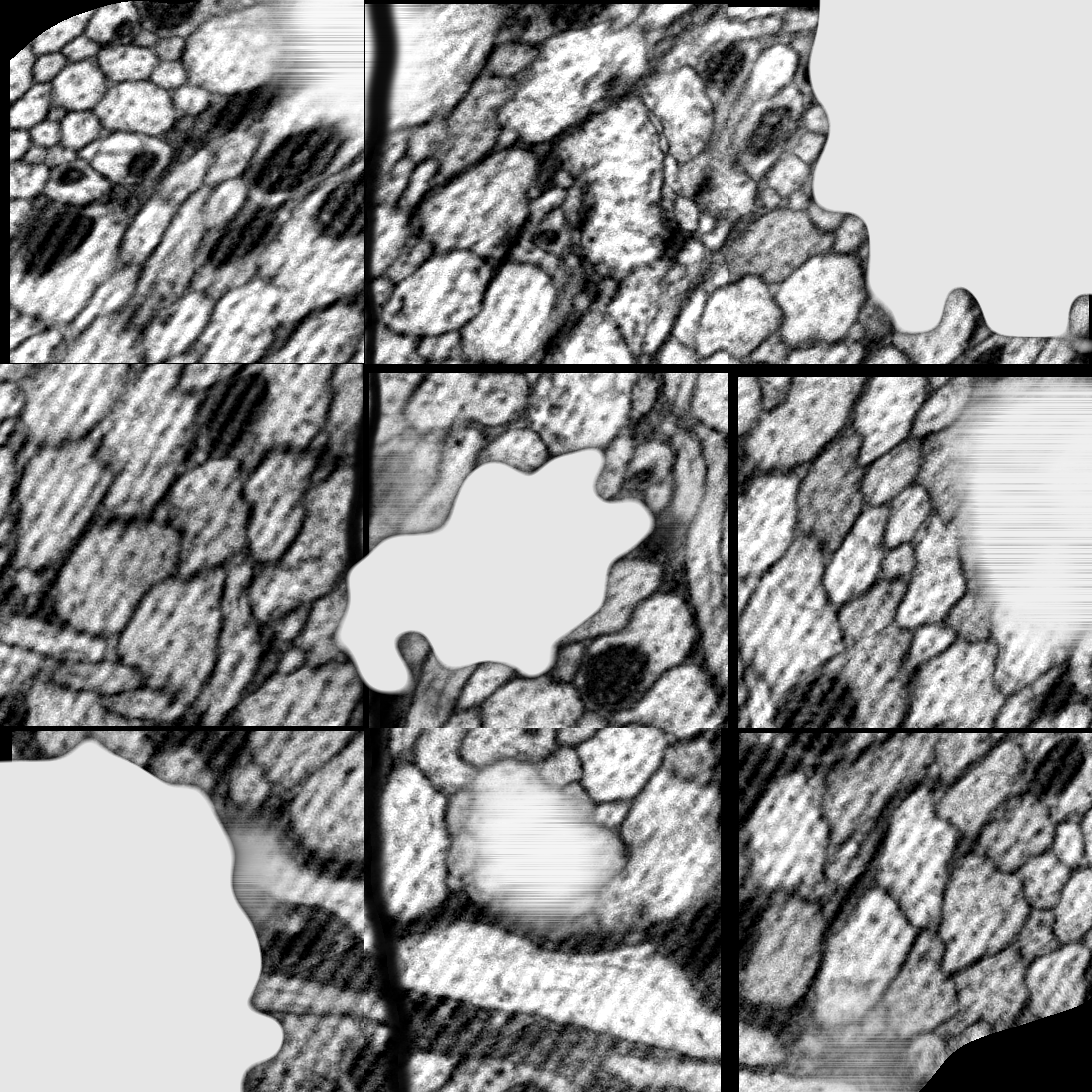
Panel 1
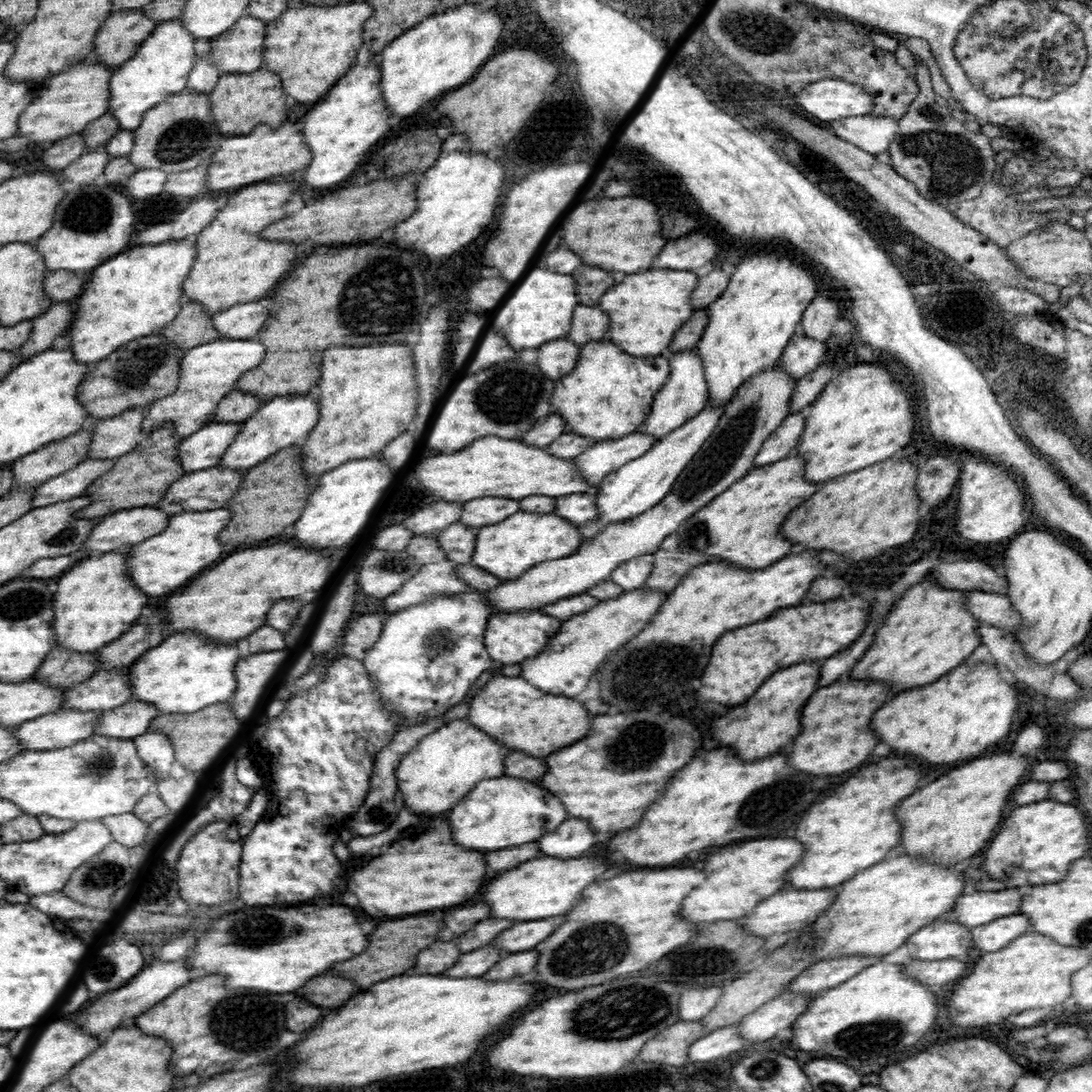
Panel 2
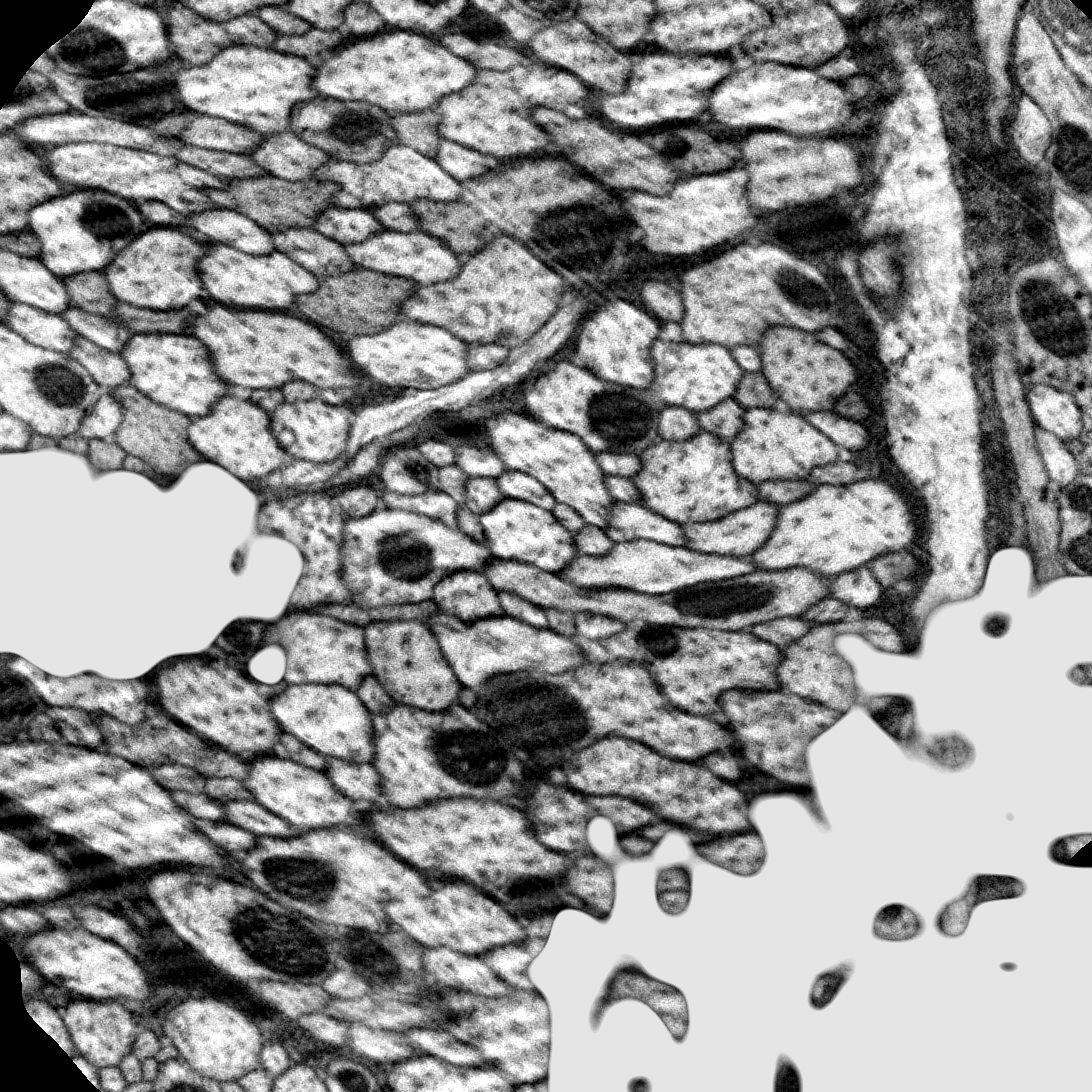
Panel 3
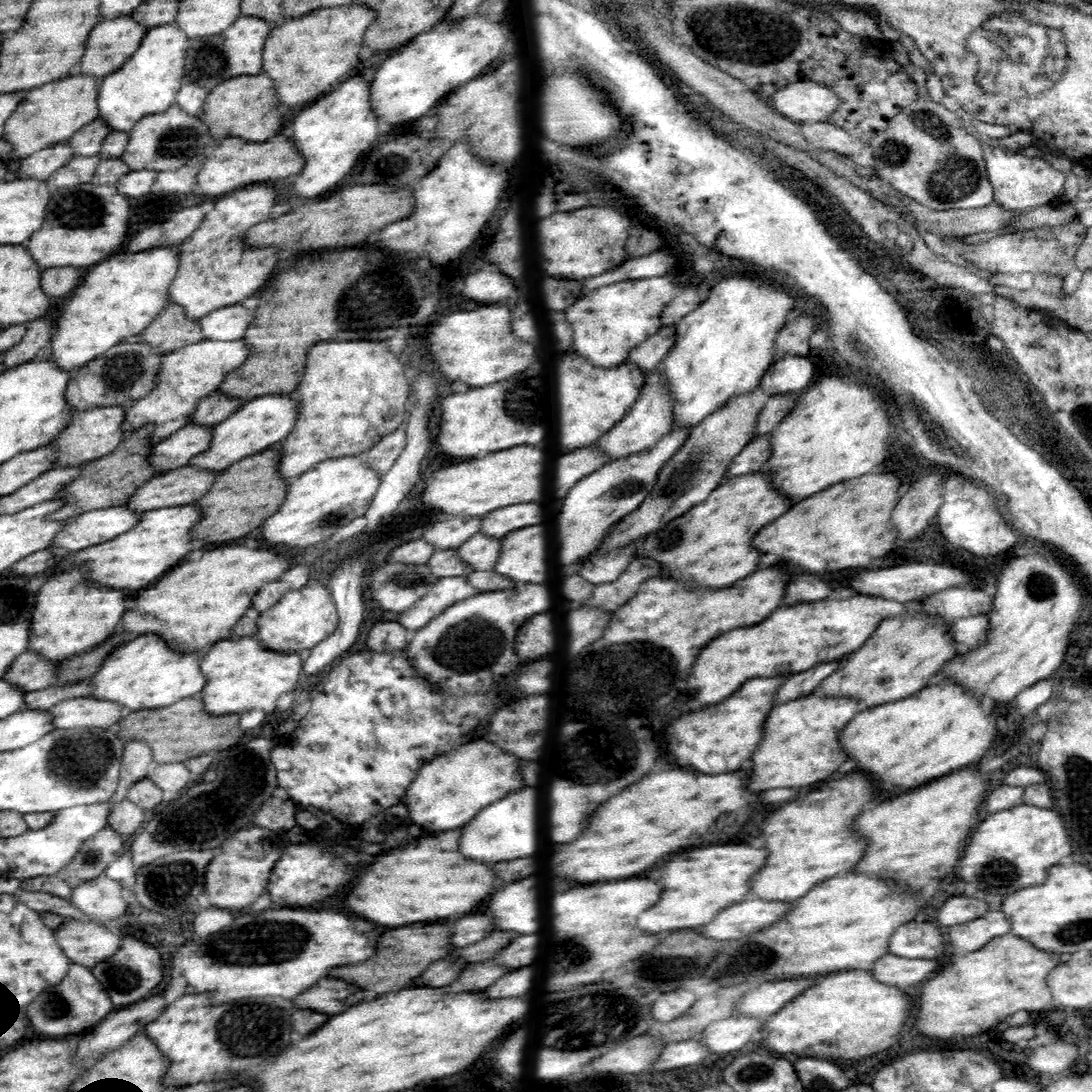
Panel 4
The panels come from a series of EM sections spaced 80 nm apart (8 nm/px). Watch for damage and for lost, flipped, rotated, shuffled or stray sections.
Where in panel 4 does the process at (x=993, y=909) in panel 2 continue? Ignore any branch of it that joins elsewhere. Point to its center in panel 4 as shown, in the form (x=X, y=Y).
(x=959, y=910)

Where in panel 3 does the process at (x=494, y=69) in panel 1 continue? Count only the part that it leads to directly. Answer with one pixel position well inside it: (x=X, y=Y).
(x=77, y=729)

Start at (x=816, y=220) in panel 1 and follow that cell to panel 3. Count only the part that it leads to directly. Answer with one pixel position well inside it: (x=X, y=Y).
(x=106, y=418)

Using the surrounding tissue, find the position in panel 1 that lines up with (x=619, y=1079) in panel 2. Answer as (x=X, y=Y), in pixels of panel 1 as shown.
(x=278, y=93)

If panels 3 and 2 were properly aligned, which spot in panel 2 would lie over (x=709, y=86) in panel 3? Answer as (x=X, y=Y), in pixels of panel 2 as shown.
(x=364, y=101)

